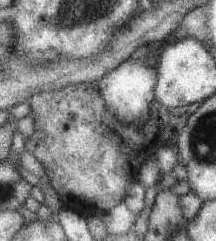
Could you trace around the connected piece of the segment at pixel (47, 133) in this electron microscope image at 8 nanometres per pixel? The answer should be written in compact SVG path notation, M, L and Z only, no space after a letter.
M70 83L60 88L34 93L28 100L33 111L34 122L31 135L23 141L25 149L44 167L52 190L62 201L83 216L103 214L116 203L122 202L127 186L136 180L138 167L160 147L172 148L177 156L176 141L184 128L188 115L192 114L199 103L181 107L162 106L152 100L148 118L139 127L122 124L105 106L99 90L93 83Z

